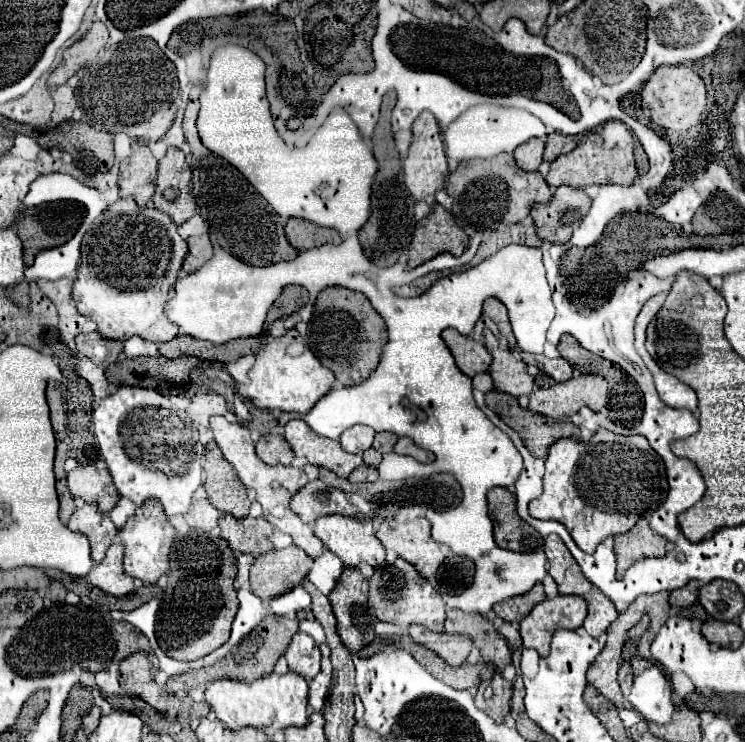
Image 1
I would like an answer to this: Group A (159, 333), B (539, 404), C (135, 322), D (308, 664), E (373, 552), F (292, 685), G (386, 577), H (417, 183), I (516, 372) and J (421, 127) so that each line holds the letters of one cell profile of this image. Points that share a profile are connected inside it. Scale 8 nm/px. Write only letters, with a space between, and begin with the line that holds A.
A C
B
D
E
F
G
H J
I

